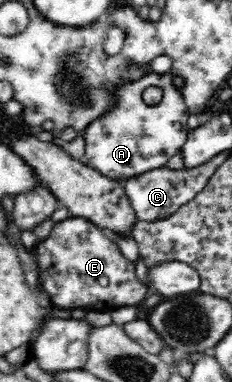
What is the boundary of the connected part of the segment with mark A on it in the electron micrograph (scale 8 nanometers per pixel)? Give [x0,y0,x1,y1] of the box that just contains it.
[82,72,190,182]

